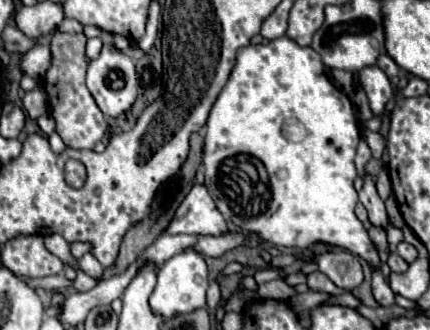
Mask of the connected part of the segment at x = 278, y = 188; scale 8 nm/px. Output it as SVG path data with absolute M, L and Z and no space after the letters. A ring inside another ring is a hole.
M281 36L277 40L271 40L269 44L257 44L257 46L245 46L239 50L237 54L237 62L231 70L231 76L225 84L225 88L221 90L217 102L213 104L211 112L209 112L209 120L205 126L205 156L203 156L203 164L205 164L205 186L209 190L209 194L213 196L219 212L225 216L225 220L233 222L235 226L239 226L245 232L255 232L261 238L265 238L269 244L275 246L309 246L313 242L323 242L323 244L333 244L339 248L349 250L351 254L363 258L371 270L373 270L373 296L381 306L391 306L393 300L393 290L387 284L383 272L381 272L381 258L379 258L379 250L375 248L375 244L371 242L363 222L355 216L355 204L357 200L357 192L353 188L353 180L355 180L355 148L359 142L359 126L357 126L357 116L355 110L351 106L351 100L347 98L345 92L337 90L331 80L327 78L325 66L321 62L321 56L313 50L313 48L301 48L297 46L293 40L289 40L287 36Z

